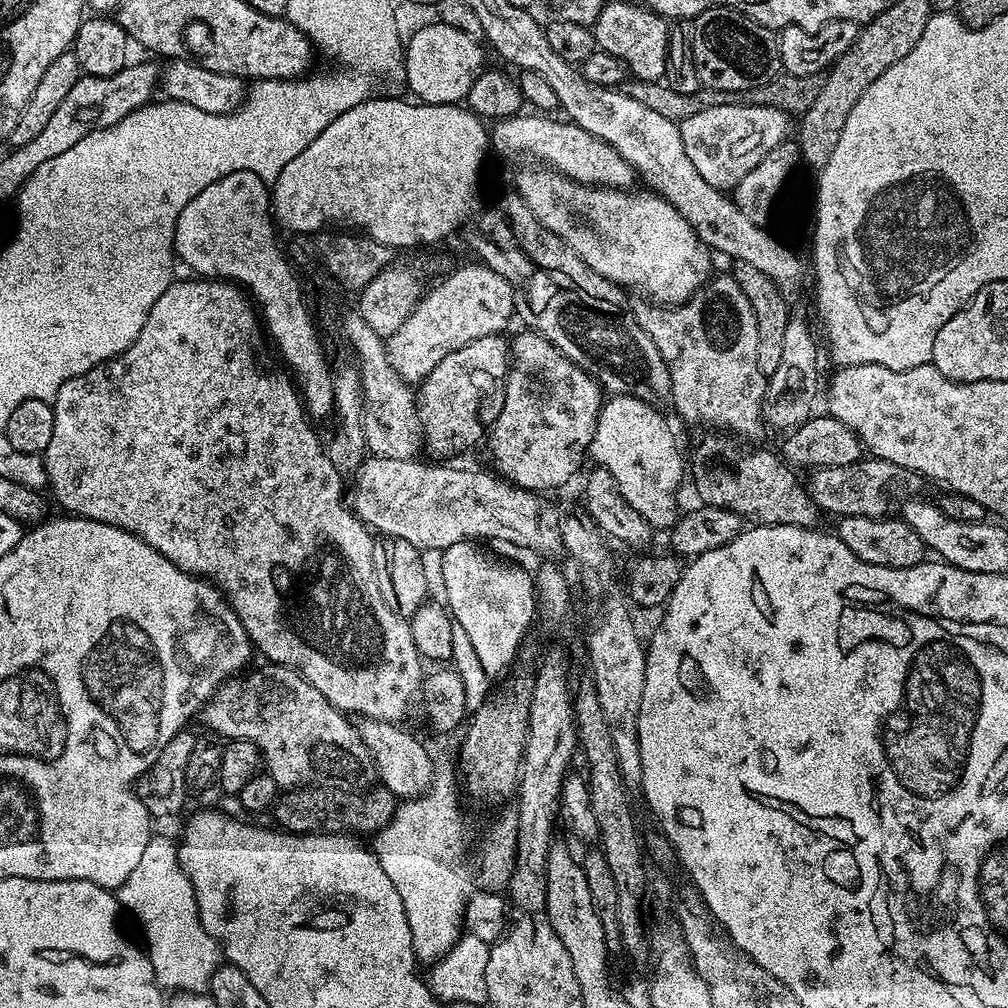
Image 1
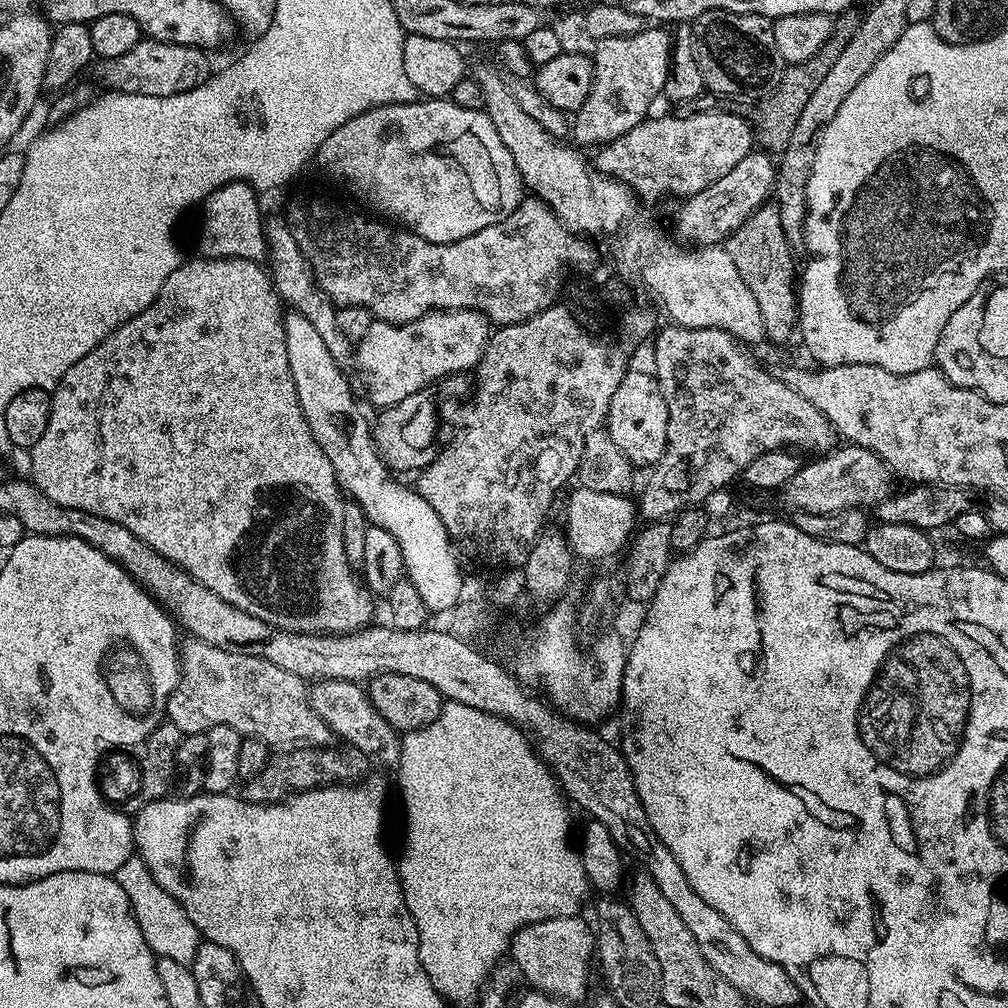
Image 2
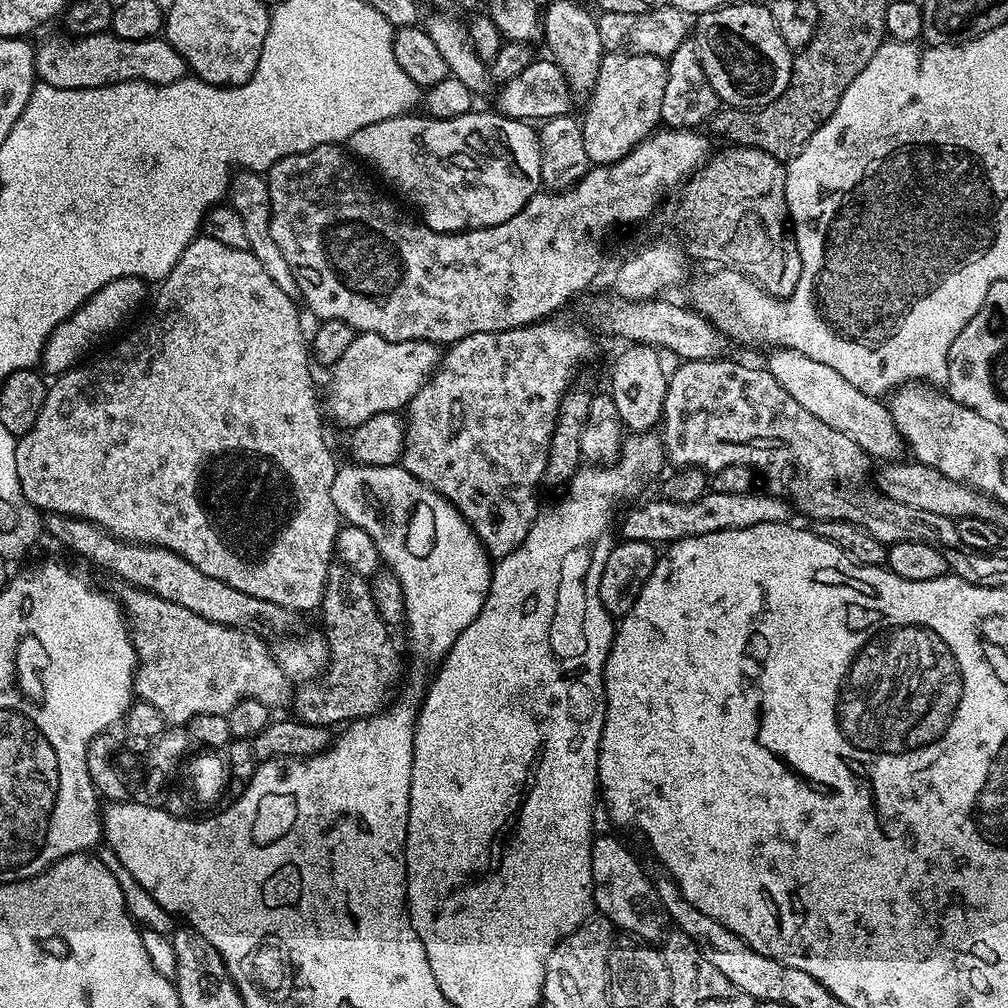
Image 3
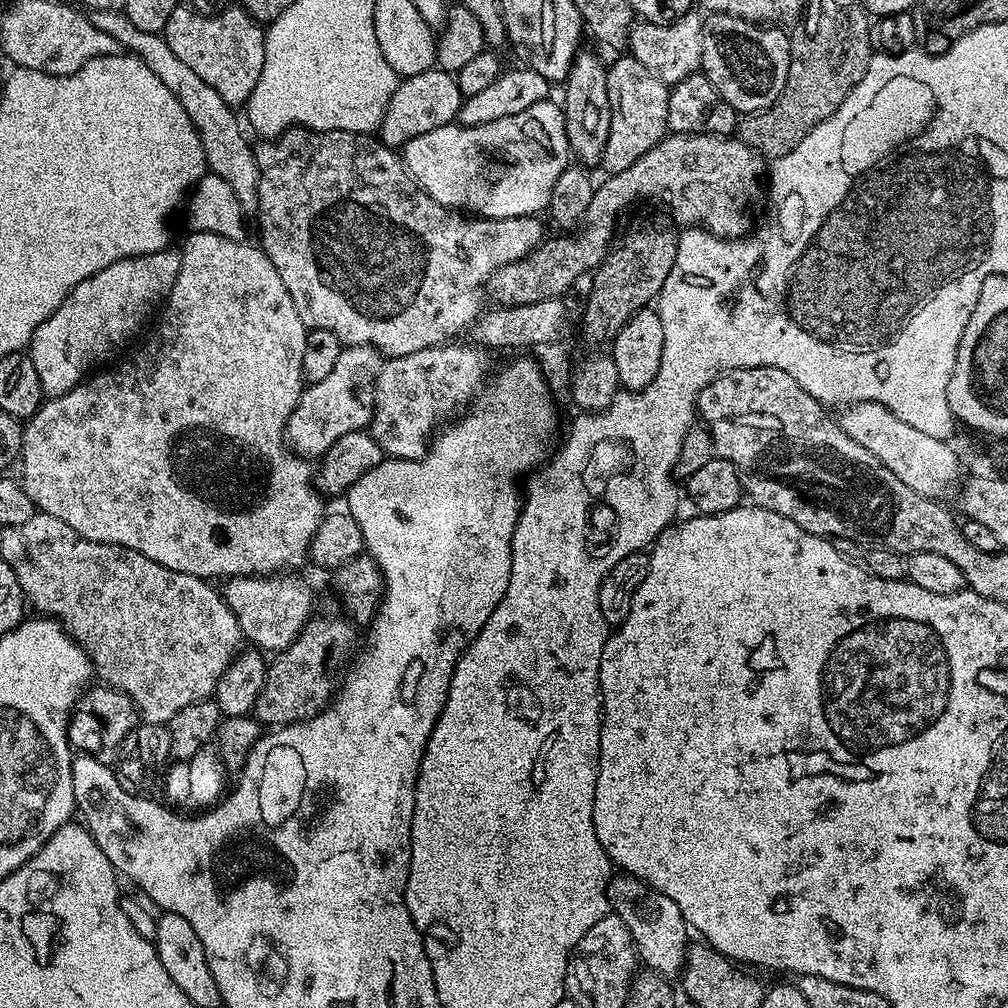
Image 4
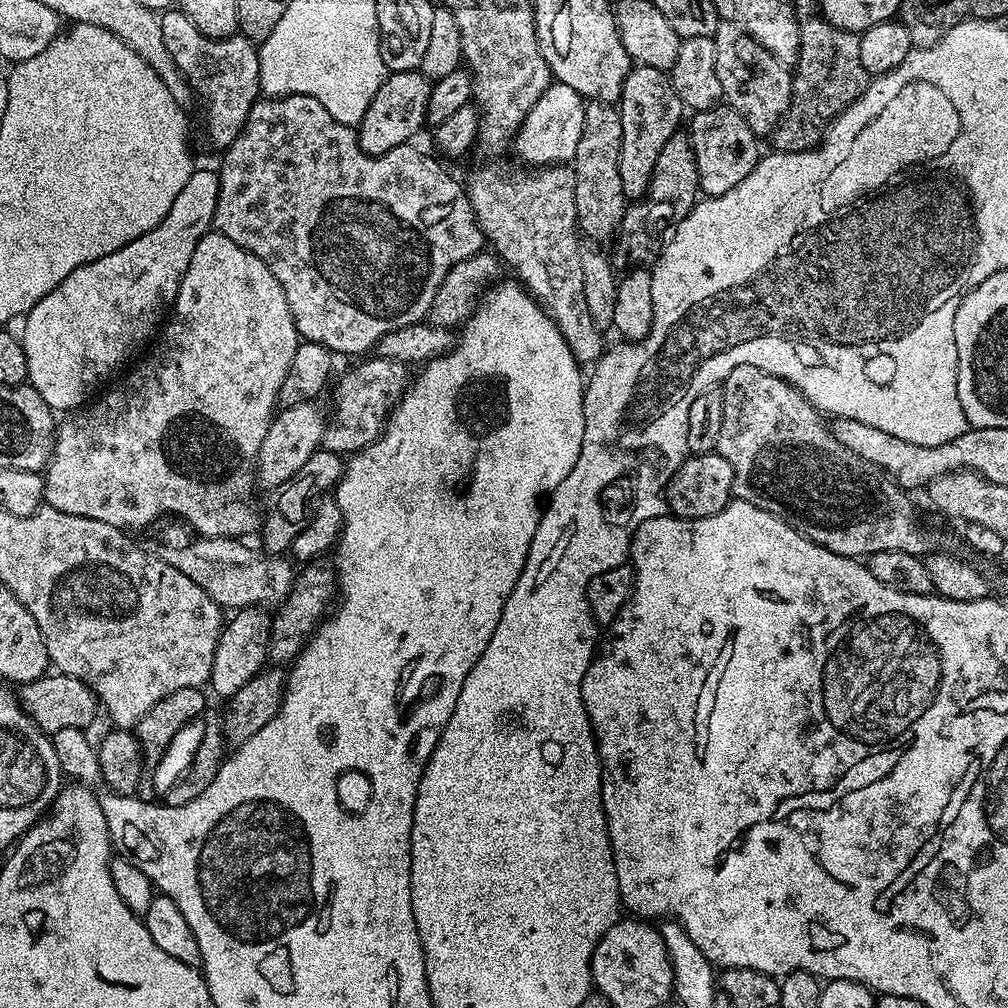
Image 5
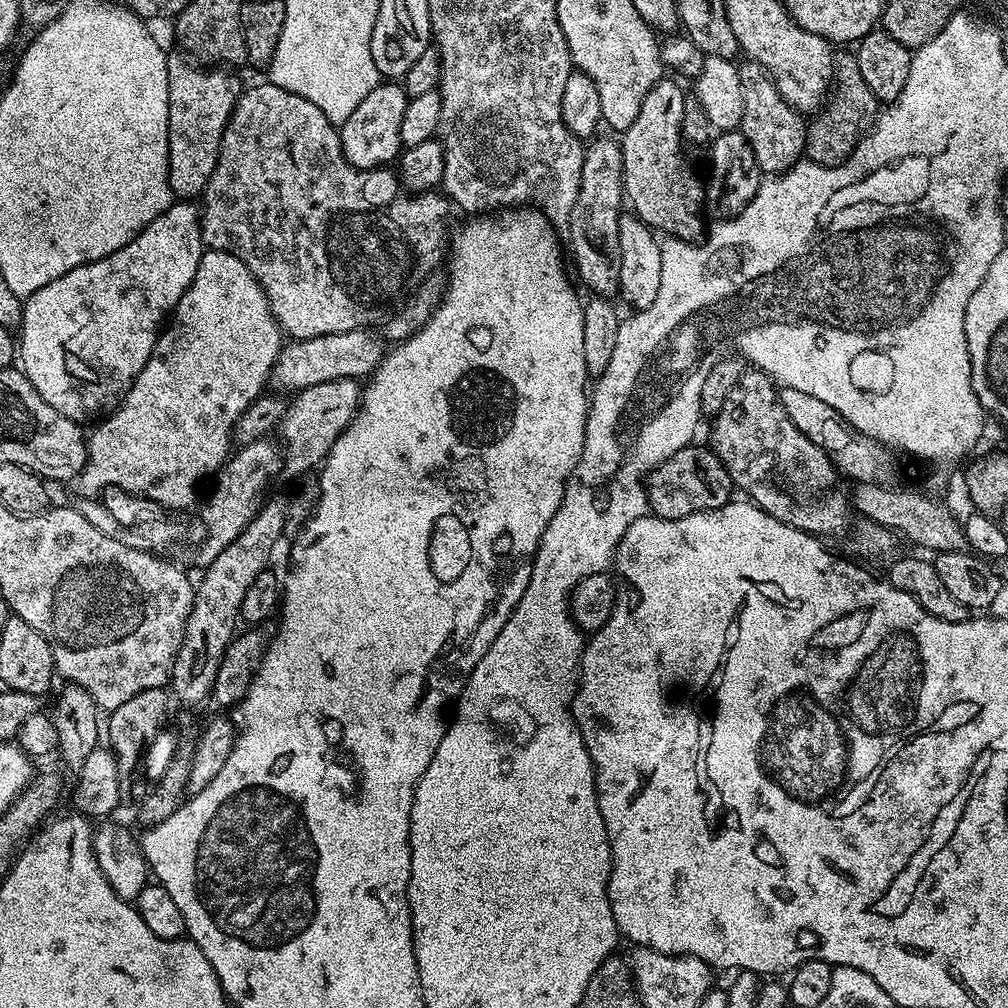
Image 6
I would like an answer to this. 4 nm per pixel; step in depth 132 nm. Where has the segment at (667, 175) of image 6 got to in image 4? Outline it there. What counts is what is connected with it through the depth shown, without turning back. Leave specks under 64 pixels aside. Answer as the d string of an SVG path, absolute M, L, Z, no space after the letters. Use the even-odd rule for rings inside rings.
M624 54L608 68L608 93L610 94L610 138L606 138L606 150L602 157L602 168L611 174L634 166L646 150L650 150L664 139L668 132L668 94L669 85L663 84L642 62L630 54Z

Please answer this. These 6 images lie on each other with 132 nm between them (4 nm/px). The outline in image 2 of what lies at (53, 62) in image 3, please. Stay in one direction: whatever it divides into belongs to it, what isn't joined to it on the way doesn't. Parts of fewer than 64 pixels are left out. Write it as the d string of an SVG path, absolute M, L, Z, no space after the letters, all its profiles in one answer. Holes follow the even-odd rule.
M141 38L138 46L122 58L100 60L95 65L96 76L105 84L105 89L126 94L142 94L166 98L170 94L182 94L205 83L210 75L205 49L191 48L181 44L163 44L160 40Z

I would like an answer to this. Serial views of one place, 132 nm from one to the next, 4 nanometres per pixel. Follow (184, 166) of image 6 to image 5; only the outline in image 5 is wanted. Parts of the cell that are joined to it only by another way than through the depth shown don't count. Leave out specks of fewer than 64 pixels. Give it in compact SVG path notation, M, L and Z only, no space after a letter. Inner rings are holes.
M168 10L160 16L162 38L170 58L184 75L193 93L204 99L204 124L208 127L208 140L219 150L227 150L238 138L246 118L256 101L261 99L260 53L257 45L239 34L221 40L210 38L190 22L182 10Z

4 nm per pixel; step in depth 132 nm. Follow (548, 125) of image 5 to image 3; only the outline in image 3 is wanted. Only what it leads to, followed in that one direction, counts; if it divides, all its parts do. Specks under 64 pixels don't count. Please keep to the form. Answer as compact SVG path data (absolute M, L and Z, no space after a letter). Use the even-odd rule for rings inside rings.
M473 110L462 114L458 118L446 118L445 120L429 118L424 114L421 114L421 116L416 115L417 114L405 114L403 116L395 116L394 118L386 118L382 122L374 122L374 126L362 126L362 130L358 130L358 134L354 134L350 137L350 139L346 141L346 144L353 157L359 158L365 165L367 165L366 163L373 164L398 191L405 192L405 194L408 195L409 202L420 211L419 219L427 224L428 227L434 229L434 231L466 232L469 228L498 226L502 222L514 218L514 214L518 214L518 210L522 210L522 206L526 206L526 202L530 202L530 198L541 191L540 137L537 129L533 127L529 121L515 120L496 110L493 110L493 112Z

